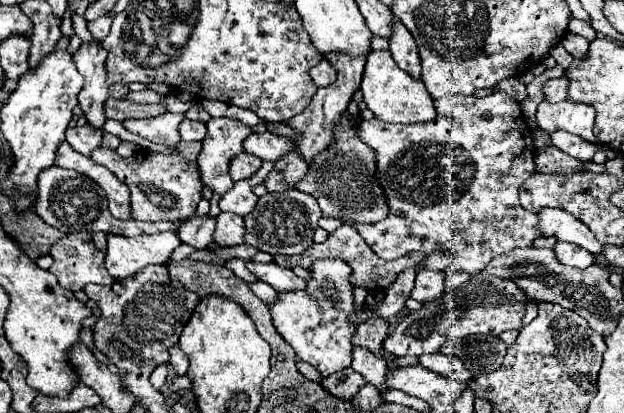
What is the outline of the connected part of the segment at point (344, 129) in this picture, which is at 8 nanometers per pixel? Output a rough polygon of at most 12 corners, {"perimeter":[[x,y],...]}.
{"perimeter":[[342,114],[294,188],[326,218],[376,224],[390,206],[376,150]]}

